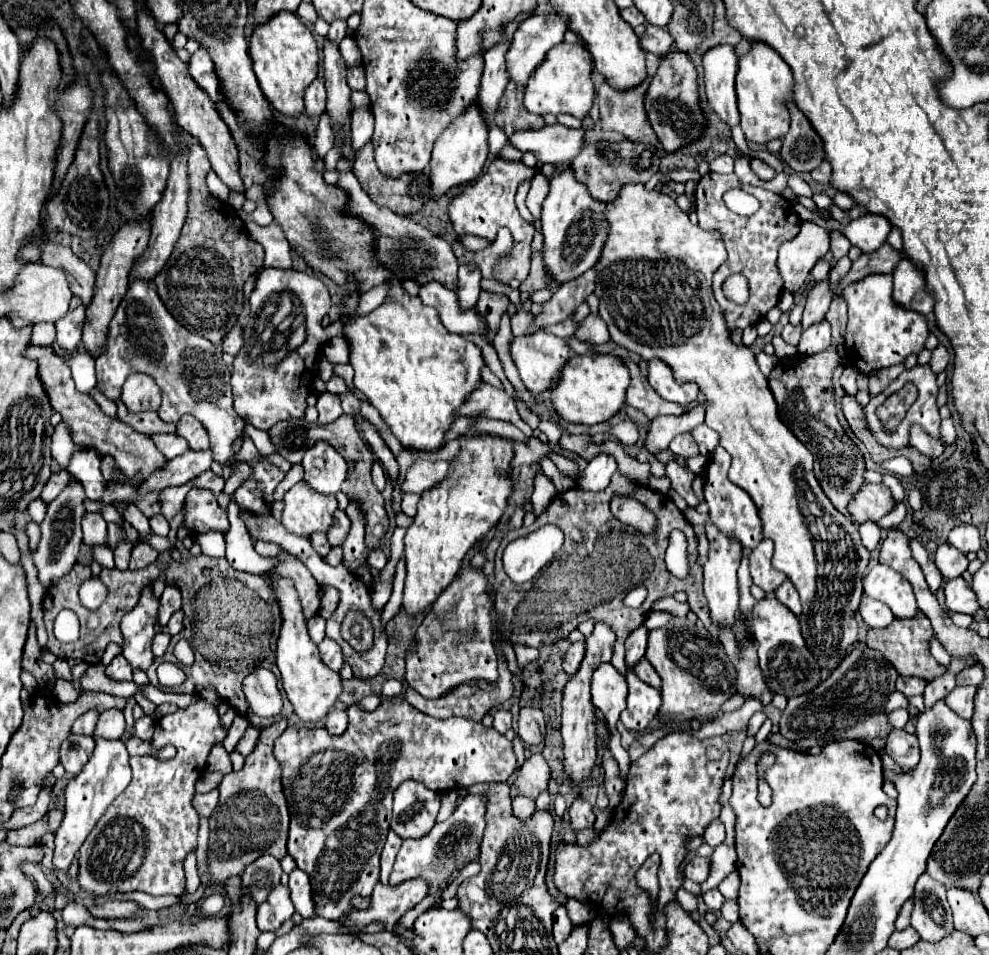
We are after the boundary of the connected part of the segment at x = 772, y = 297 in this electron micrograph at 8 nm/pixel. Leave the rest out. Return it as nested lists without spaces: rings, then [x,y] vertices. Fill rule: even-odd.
[[[708,172],[706,176],[700,178],[696,192],[694,192],[694,198],[696,198],[698,224],[706,230],[710,230],[710,228],[722,230],[722,236],[726,242],[728,260],[714,272],[714,296],[716,296],[716,300],[726,316],[728,330],[734,330],[734,328],[744,330],[752,324],[758,324],[768,314],[768,310],[772,310],[780,300],[782,280],[778,278],[778,268],[776,268],[778,246],[782,246],[784,242],[794,240],[798,236],[798,230],[802,224],[798,214],[792,210],[790,202],[784,196],[778,196],[778,194],[768,192],[764,188],[754,188],[750,184],[740,184],[740,180],[734,172],[732,174]],[[730,188],[742,188],[744,192],[756,196],[760,202],[760,210],[752,216],[740,216],[740,214],[730,212],[722,200],[724,192]],[[732,272],[742,272],[750,282],[750,300],[744,306],[728,302],[726,296],[722,294],[722,282]]]

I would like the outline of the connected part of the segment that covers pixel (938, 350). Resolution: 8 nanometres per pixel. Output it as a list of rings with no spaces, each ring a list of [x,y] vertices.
[[[938,344],[934,350],[932,350],[932,360],[930,360],[930,366],[932,370],[938,374],[942,372],[950,362],[950,354],[948,354],[948,348],[944,344]]]

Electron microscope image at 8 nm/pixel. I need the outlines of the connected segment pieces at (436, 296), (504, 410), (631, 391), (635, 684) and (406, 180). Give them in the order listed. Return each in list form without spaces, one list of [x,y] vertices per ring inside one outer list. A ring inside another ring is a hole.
[[[428,282],[420,288],[420,294],[424,304],[430,304],[438,310],[440,314],[440,322],[446,326],[448,332],[452,334],[472,334],[488,344],[490,336],[488,336],[488,322],[486,318],[476,310],[476,308],[462,308],[458,306],[458,296],[448,290],[446,286],[442,286],[440,282]]]
[[[482,384],[478,390],[470,394],[466,404],[458,410],[460,416],[488,416],[502,418],[514,422],[526,436],[532,436],[532,428],[522,420],[518,410],[514,408],[514,400],[504,392],[496,390],[488,384]]]
[[[624,358],[624,364],[630,372],[630,386],[626,390],[626,402],[638,410],[642,410],[650,420],[664,416],[664,414],[682,414],[686,412],[684,406],[670,404],[664,398],[658,398],[656,390],[648,384],[646,376],[640,372],[638,364],[630,358]]]
[[[626,668],[626,680],[628,680],[628,706],[620,714],[620,722],[630,732],[644,732],[646,728],[650,728],[650,724],[654,724],[654,718],[662,704],[660,692],[642,682],[632,668]]]
[[[368,142],[358,154],[356,154],[356,166],[354,166],[354,174],[362,186],[362,190],[372,198],[372,202],[376,202],[378,206],[386,206],[390,210],[394,210],[396,214],[414,214],[420,212],[422,204],[426,198],[430,198],[430,182],[428,182],[428,174],[402,174],[400,178],[390,178],[384,176],[376,162],[374,162],[374,146]]]

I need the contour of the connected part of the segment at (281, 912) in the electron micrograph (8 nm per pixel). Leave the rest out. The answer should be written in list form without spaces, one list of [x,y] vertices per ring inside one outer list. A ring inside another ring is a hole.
[[[274,888],[266,902],[258,906],[258,928],[278,930],[294,914],[294,904],[290,900],[288,888]]]

